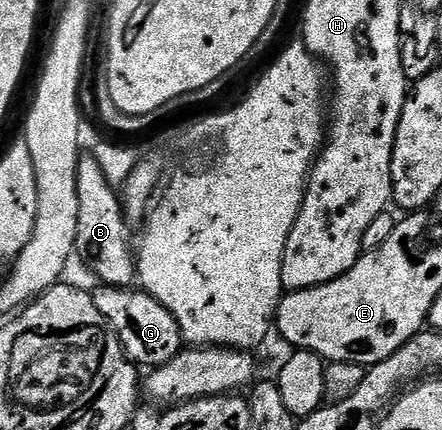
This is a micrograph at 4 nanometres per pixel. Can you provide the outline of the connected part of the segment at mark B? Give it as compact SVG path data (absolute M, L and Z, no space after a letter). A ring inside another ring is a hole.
M95 155L81 156L76 182L78 183L78 231L75 252L88 264L88 269L97 277L97 282L112 285L116 289L135 286L138 281L137 258L134 256L134 241L128 238L130 222L124 211L121 194L108 180Z

